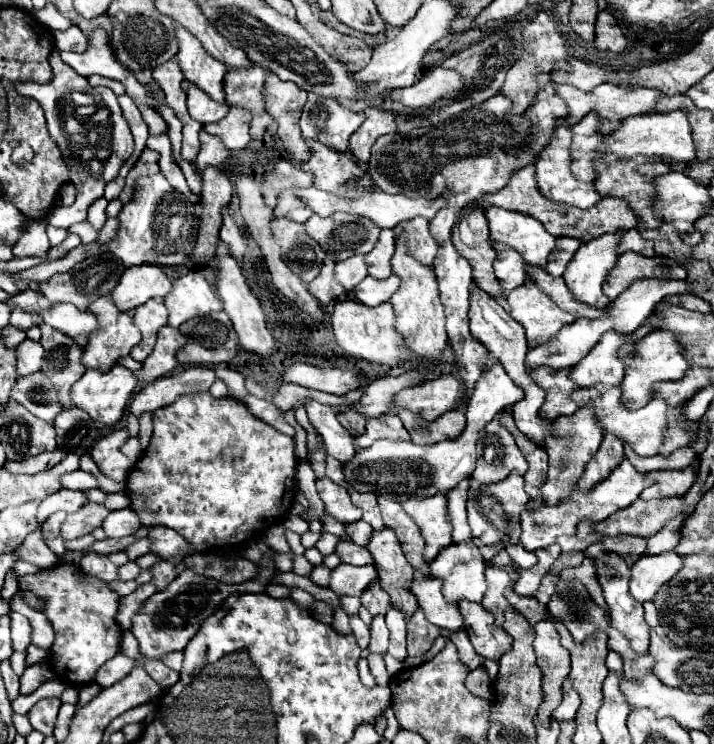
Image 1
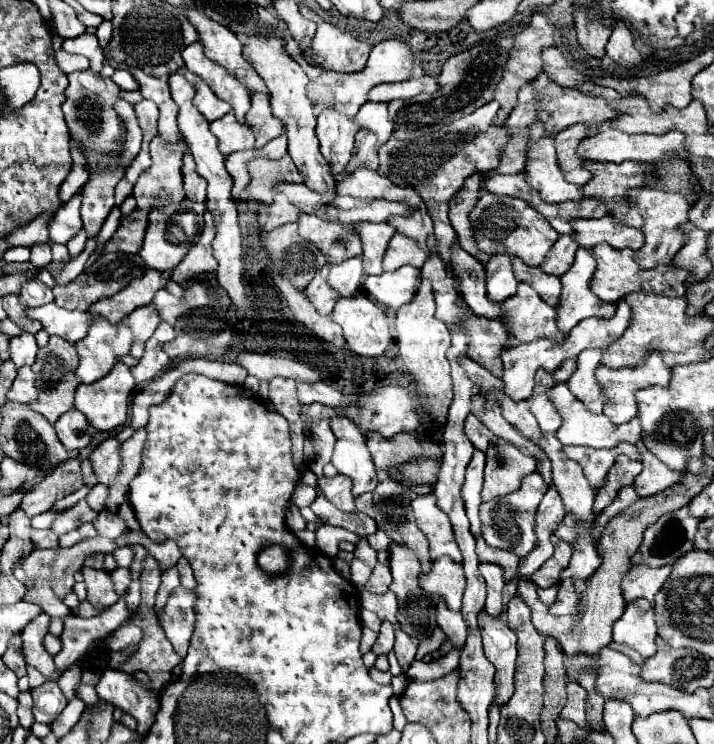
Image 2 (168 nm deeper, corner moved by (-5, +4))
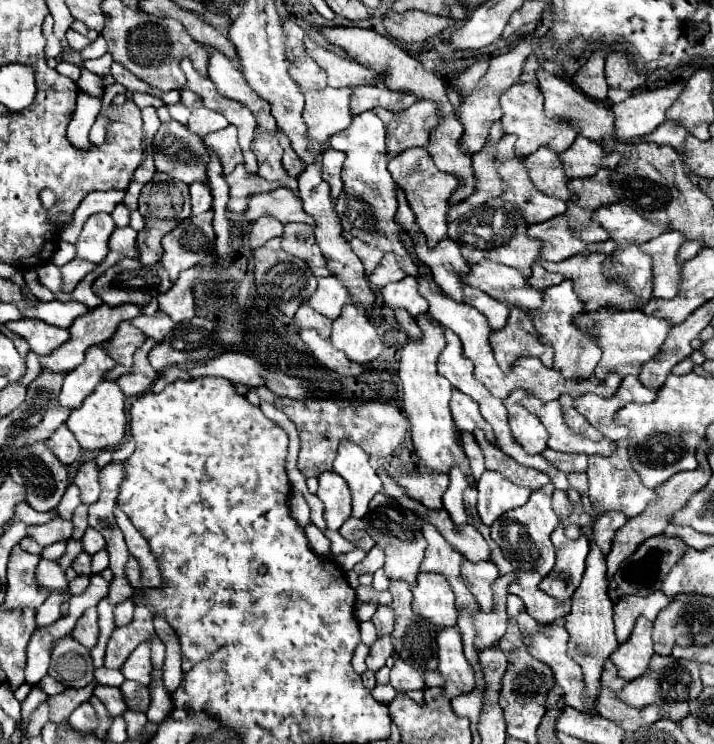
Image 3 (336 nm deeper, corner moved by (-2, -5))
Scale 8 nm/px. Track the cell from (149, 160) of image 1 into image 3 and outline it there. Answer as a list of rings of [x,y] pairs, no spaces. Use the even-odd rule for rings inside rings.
[[[157,173],[153,177],[153,181],[149,181],[139,197],[139,211],[143,215],[147,215],[147,227],[143,229],[143,241],[139,241],[139,251],[141,257],[139,261],[143,265],[155,265],[159,263],[159,259],[163,257],[163,247],[161,247],[161,239],[165,233],[169,233],[179,221],[187,219],[191,215],[191,197],[189,197],[189,187],[181,181],[171,181],[169,175]]]

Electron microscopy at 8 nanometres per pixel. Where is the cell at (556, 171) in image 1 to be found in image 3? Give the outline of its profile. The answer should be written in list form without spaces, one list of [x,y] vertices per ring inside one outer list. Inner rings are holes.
[[[505,134],[499,139],[499,143],[497,143],[497,153],[495,153],[495,157],[497,157],[497,173],[499,173],[499,177],[503,179],[501,199],[503,199],[505,203],[517,207],[517,209],[521,211],[523,219],[525,219],[529,225],[533,225],[533,223],[543,223],[543,221],[547,221],[547,219],[551,219],[551,217],[555,217],[555,215],[563,215],[565,209],[567,209],[565,201],[543,195],[543,193],[535,187],[535,183],[531,183],[531,179],[529,179],[529,175],[527,175],[527,171],[525,171],[525,167],[523,167],[523,161],[521,161],[519,157],[515,157],[514,146],[516,139],[517,137],[515,135]]]

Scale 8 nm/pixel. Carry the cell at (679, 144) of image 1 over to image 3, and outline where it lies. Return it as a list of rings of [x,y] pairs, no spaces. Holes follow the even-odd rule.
[[[583,135],[575,139],[575,143],[559,155],[559,161],[563,163],[567,179],[575,177],[593,177],[599,169],[615,169],[619,165],[619,155],[609,153],[603,155],[603,147]]]

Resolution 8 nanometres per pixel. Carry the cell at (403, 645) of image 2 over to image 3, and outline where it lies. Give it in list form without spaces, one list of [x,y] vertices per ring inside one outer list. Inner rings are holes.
[[[397,659],[397,663],[391,667],[391,685],[395,691],[411,691],[423,687],[423,673],[415,667],[407,665],[403,659]]]

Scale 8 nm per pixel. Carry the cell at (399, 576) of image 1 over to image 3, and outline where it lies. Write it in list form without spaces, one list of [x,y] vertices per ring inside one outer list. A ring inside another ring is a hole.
[[[395,581],[391,583],[389,587],[389,593],[393,595],[393,603],[391,603],[391,609],[395,613],[395,629],[391,633],[393,637],[393,647],[395,647],[395,653],[407,661],[411,667],[419,669],[419,671],[435,671],[437,669],[437,639],[435,639],[435,633],[437,633],[437,627],[427,623],[425,619],[419,619],[419,615],[415,615],[411,611],[411,587],[403,581]]]

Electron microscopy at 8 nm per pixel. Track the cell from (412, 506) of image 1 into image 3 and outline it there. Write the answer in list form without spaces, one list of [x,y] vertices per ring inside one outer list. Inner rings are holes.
[[[423,525],[423,537],[427,539],[427,551],[425,551],[425,559],[421,563],[421,571],[443,575],[449,581],[453,593],[457,595],[457,607],[459,609],[467,607],[475,615],[479,611],[479,607],[461,577],[461,553],[457,553],[443,539],[443,535],[431,525]]]

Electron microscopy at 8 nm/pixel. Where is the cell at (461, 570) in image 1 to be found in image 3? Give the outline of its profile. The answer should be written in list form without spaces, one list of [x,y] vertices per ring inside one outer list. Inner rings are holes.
[[[419,573],[417,585],[413,587],[413,609],[437,627],[457,625],[455,595],[443,575]]]

